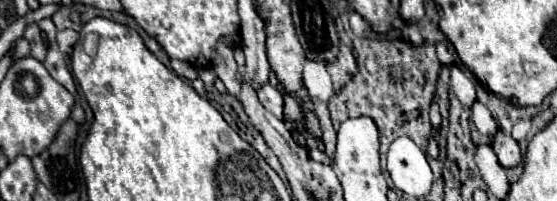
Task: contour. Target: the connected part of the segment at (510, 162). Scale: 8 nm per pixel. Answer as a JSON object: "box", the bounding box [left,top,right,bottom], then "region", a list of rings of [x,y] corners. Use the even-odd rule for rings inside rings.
{"box":[492,130,522,168],"region":[[[498,130],[492,138],[492,148],[498,156],[498,162],[504,166],[504,168],[512,168],[516,166],[520,160],[522,160],[522,154],[520,154],[520,146],[518,142],[510,136],[510,134],[504,134],[502,130]]]}

